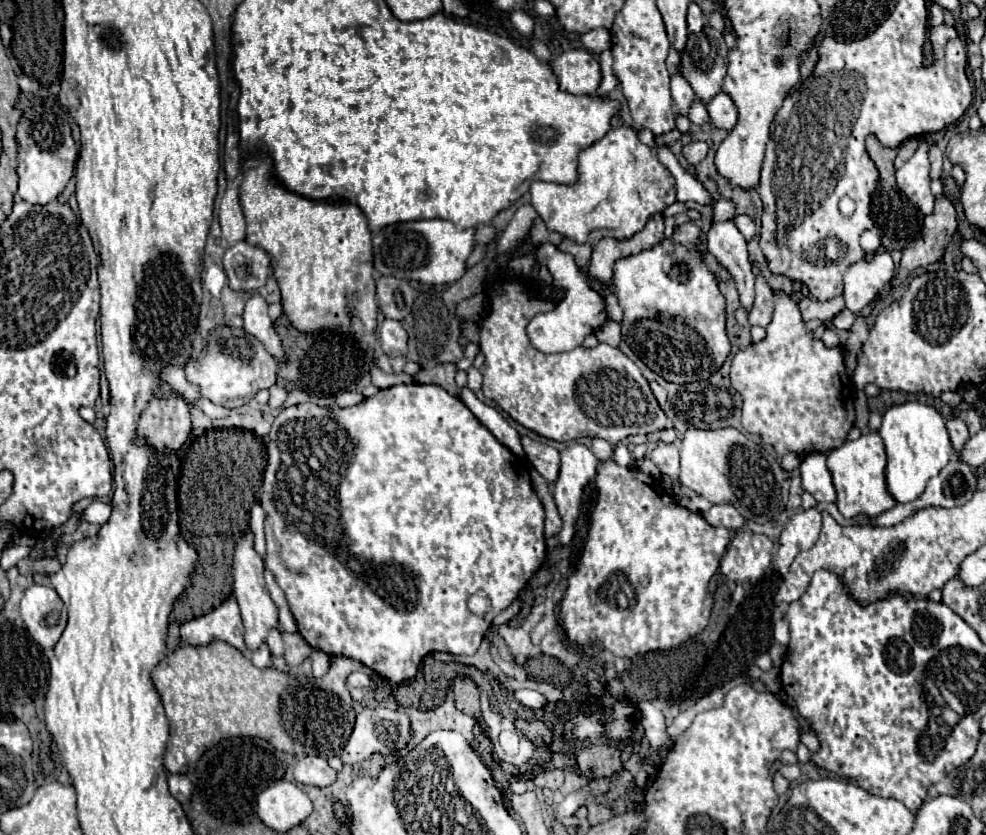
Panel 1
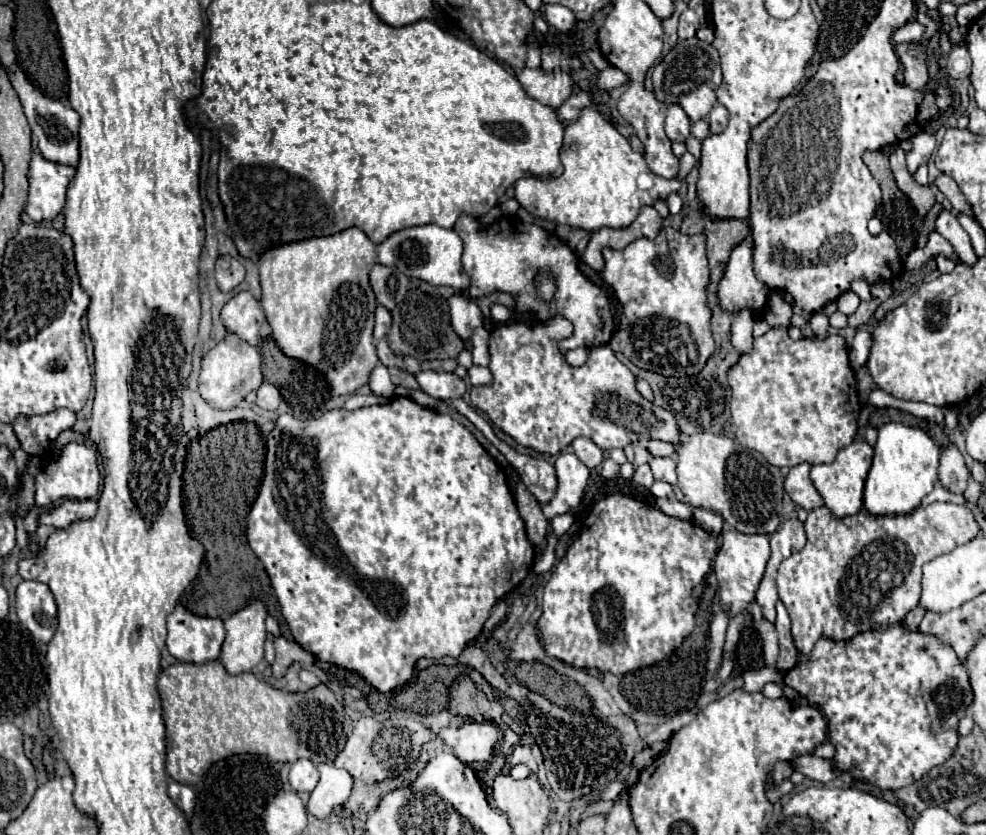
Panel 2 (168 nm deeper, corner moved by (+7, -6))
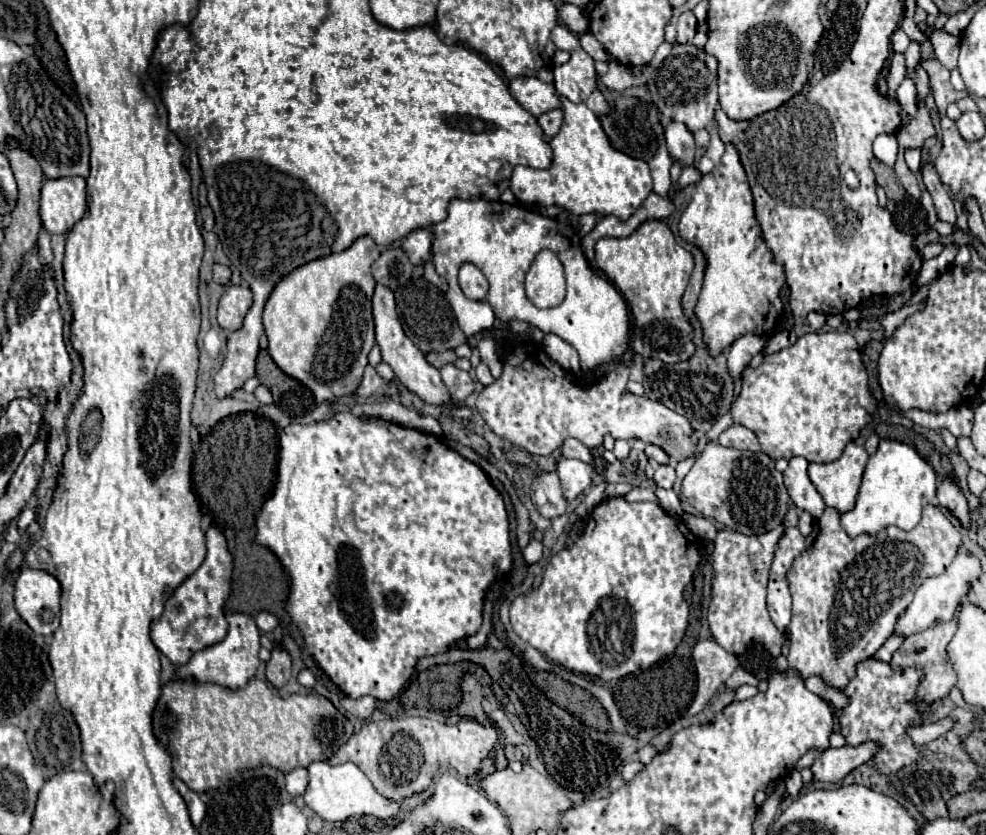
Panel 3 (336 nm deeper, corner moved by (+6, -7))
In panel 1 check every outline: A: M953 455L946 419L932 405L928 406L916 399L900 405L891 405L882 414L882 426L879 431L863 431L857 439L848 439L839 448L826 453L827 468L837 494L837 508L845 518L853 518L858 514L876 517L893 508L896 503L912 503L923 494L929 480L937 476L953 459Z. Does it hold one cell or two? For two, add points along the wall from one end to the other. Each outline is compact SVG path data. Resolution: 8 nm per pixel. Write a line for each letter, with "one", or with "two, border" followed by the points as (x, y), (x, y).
A: two, border (878, 431), (885, 451), (885, 490), (895, 503)

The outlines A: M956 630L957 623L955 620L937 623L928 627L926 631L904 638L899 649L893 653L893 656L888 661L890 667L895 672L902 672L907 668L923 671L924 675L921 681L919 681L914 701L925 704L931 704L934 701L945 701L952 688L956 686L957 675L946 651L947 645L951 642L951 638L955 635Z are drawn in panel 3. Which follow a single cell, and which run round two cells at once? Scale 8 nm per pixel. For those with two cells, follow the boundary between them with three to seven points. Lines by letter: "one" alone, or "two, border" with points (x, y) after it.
A: one

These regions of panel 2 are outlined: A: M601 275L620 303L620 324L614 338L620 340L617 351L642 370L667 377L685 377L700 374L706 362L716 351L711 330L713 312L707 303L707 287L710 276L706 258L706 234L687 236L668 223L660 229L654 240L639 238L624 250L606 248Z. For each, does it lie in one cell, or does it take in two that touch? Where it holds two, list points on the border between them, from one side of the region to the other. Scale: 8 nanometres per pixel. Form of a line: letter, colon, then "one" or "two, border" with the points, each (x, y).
A: one

